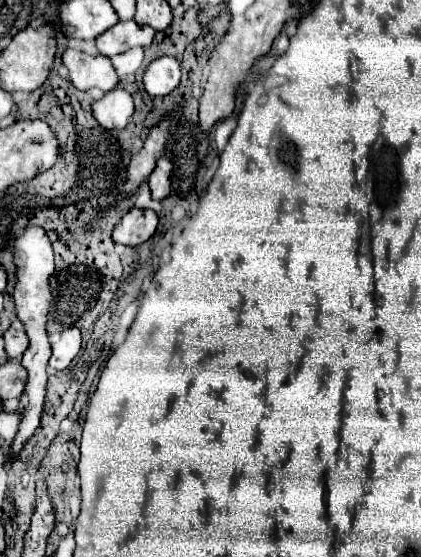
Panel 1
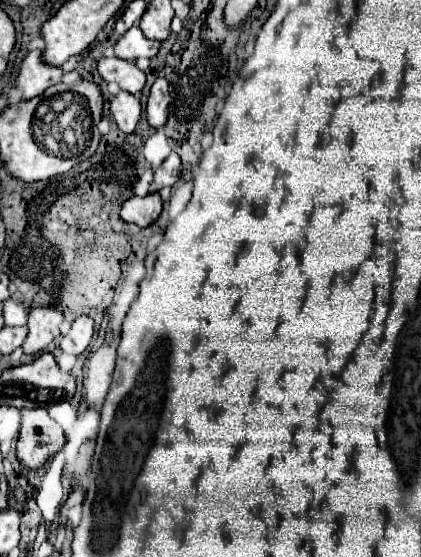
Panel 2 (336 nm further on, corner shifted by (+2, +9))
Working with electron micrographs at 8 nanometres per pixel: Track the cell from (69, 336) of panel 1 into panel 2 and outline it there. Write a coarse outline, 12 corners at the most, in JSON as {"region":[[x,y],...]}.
{"region":[[77,318],[63,336],[63,352],[83,354],[91,342],[93,320]]}

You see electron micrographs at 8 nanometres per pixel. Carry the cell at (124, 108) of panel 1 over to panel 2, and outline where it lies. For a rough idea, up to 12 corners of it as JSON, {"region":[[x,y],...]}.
{"region":[[119,92],[111,114],[119,130],[131,134],[141,116],[139,98]]}

